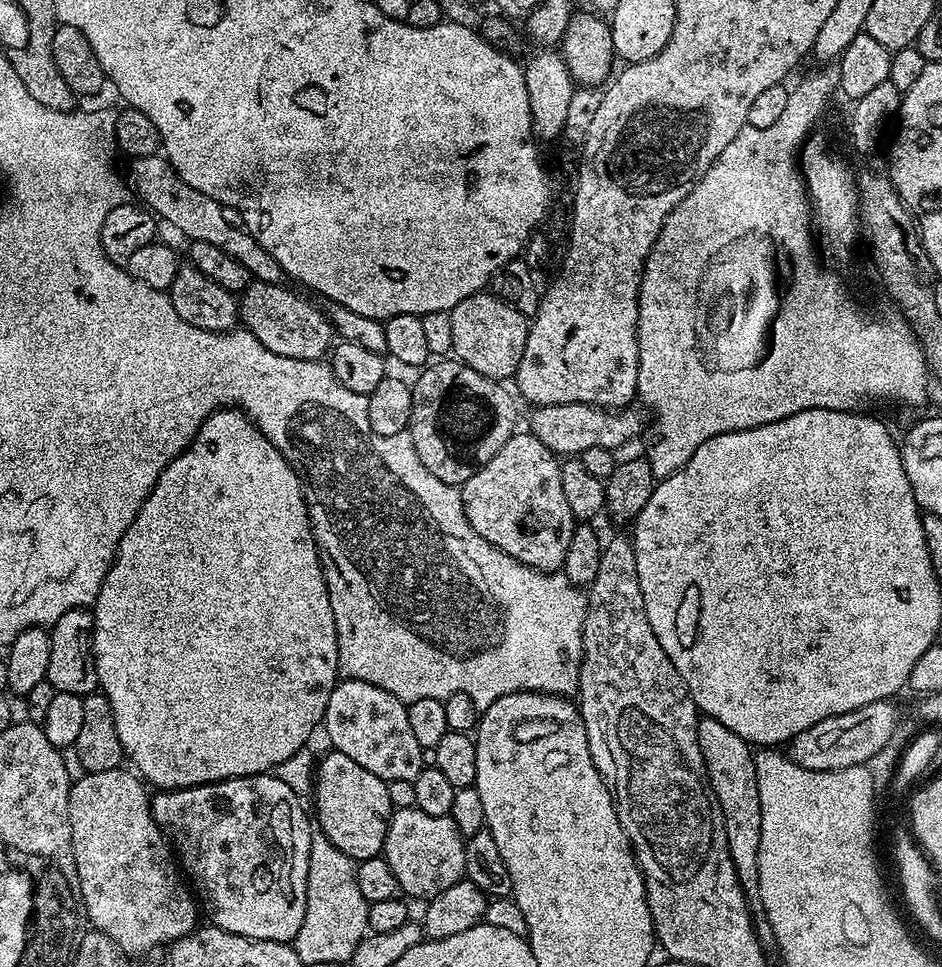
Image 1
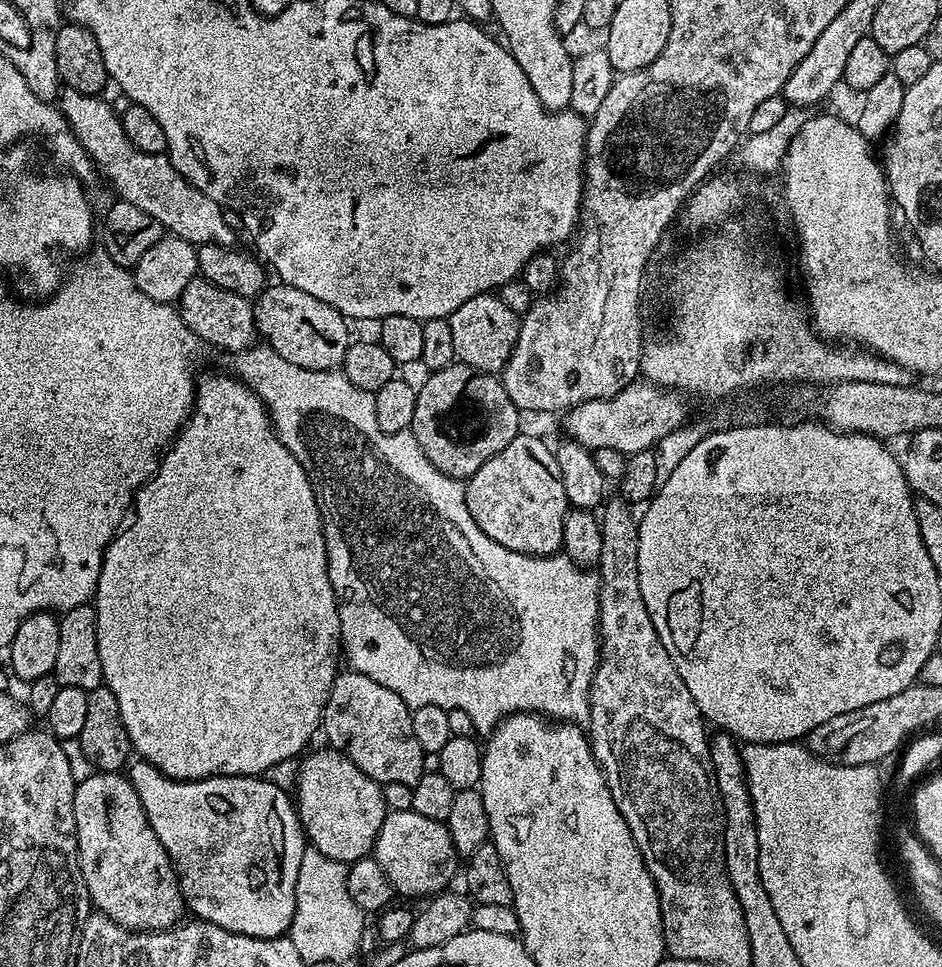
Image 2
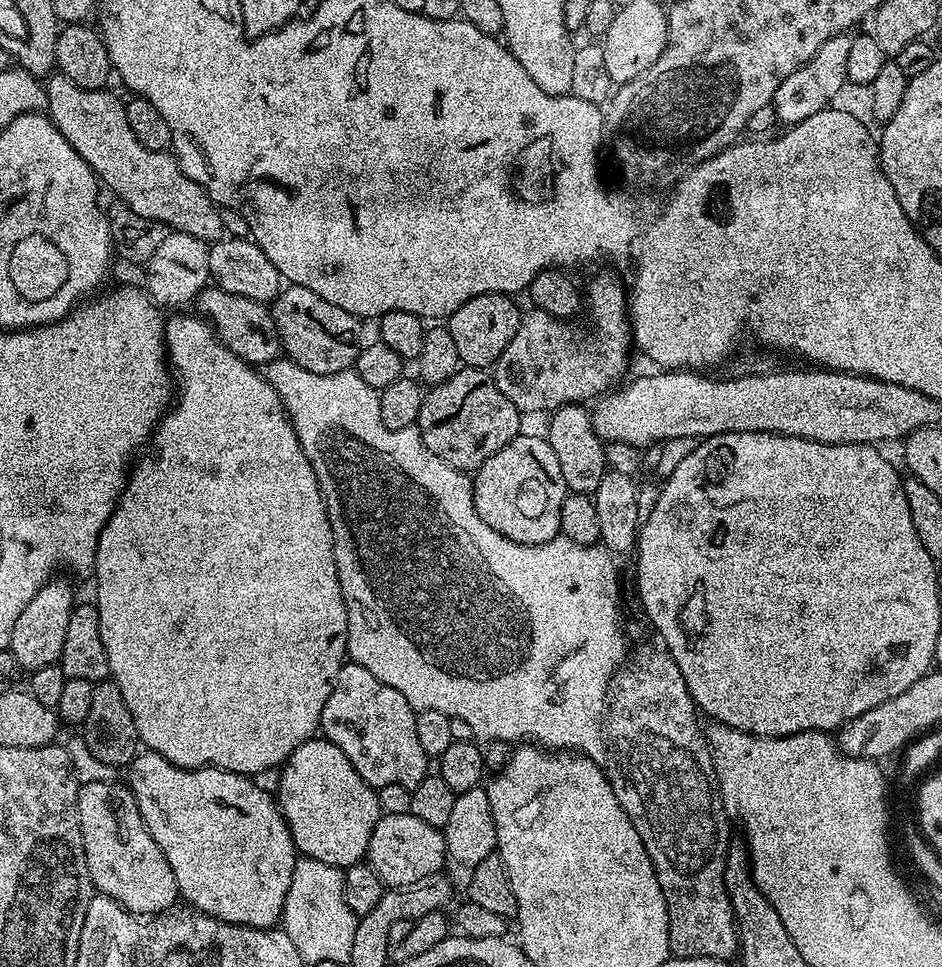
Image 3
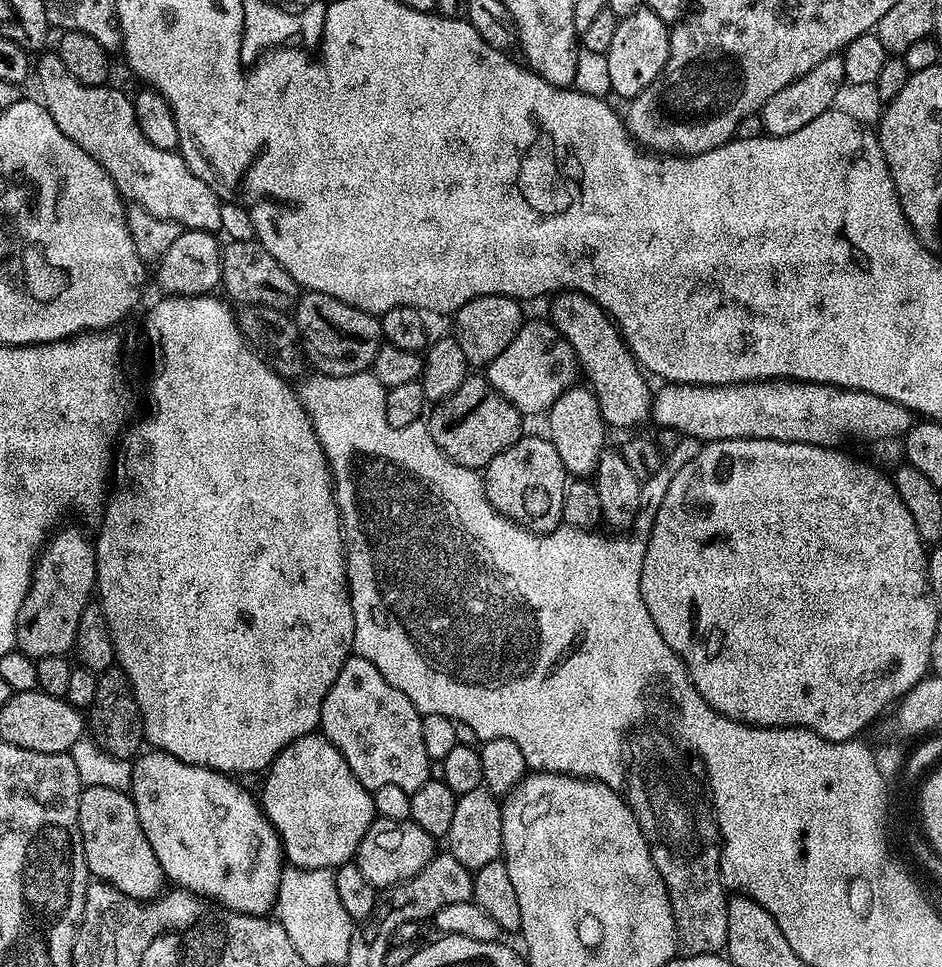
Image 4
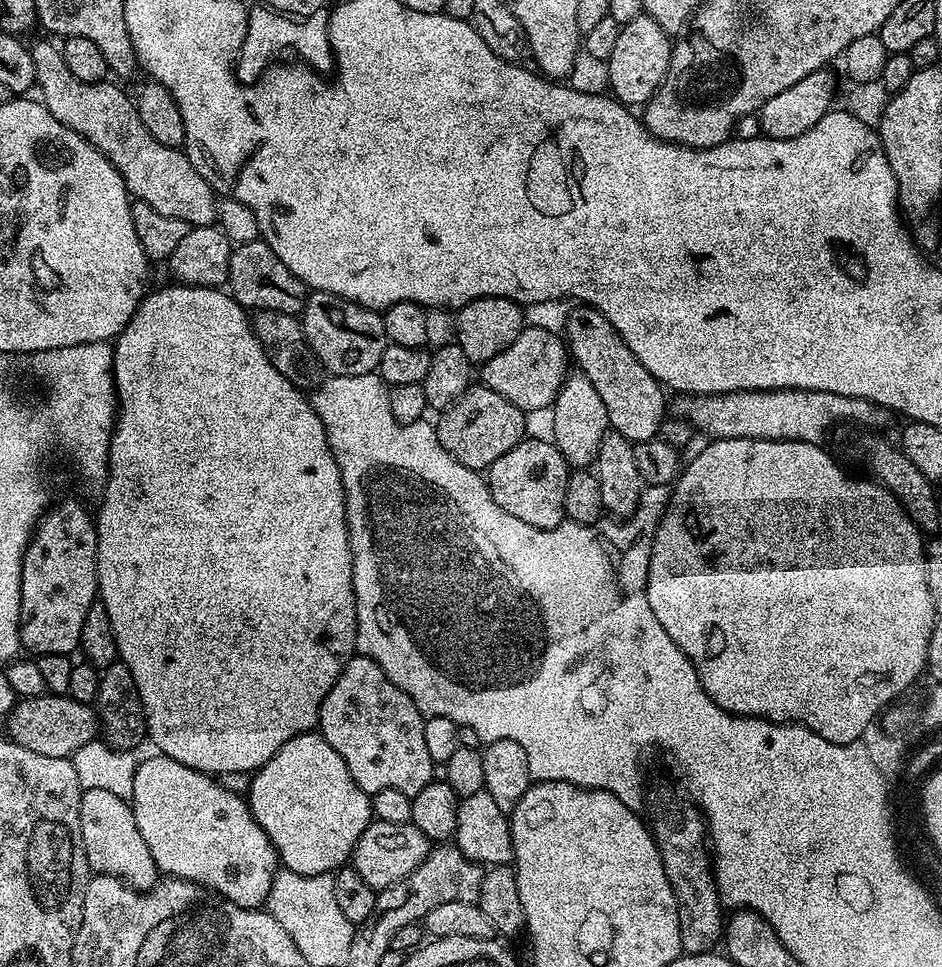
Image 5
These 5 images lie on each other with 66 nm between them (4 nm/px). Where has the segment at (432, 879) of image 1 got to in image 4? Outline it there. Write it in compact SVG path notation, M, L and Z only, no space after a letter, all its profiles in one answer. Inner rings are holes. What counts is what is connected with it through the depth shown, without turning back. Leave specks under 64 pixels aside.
M373 820L370 830L362 838L356 851L354 862L366 874L366 878L378 890L400 884L404 880L414 878L437 855L437 841L426 830L413 823L412 820Z

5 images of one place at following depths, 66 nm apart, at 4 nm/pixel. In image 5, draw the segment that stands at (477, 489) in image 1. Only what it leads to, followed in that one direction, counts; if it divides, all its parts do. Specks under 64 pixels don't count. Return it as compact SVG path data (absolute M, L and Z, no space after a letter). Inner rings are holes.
M525 438L486 469L486 479L494 502L506 514L514 514L514 518L522 518L522 522L535 528L553 528L565 519L564 495L569 471L568 461L551 439Z

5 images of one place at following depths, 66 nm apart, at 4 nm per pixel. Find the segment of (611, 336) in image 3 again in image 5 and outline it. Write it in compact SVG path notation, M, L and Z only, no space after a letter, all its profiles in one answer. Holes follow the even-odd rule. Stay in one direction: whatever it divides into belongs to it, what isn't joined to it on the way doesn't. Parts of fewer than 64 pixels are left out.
M526 326L518 338L514 338L514 342L502 350L502 354L494 354L494 358L482 365L482 383L490 390L502 394L506 402L514 402L514 406L526 414L540 412L543 408L545 411L559 394L570 372L570 353L565 341L557 336L548 328Z

